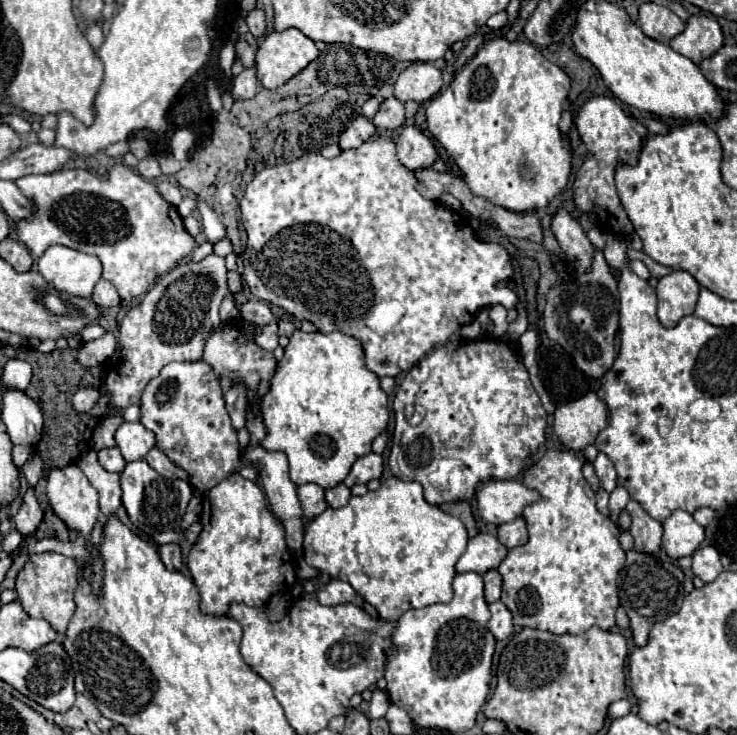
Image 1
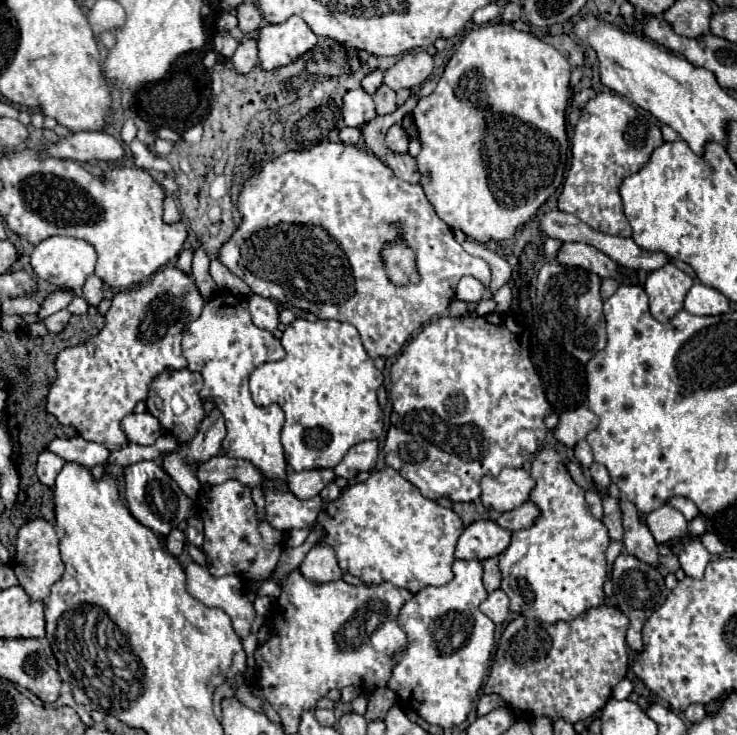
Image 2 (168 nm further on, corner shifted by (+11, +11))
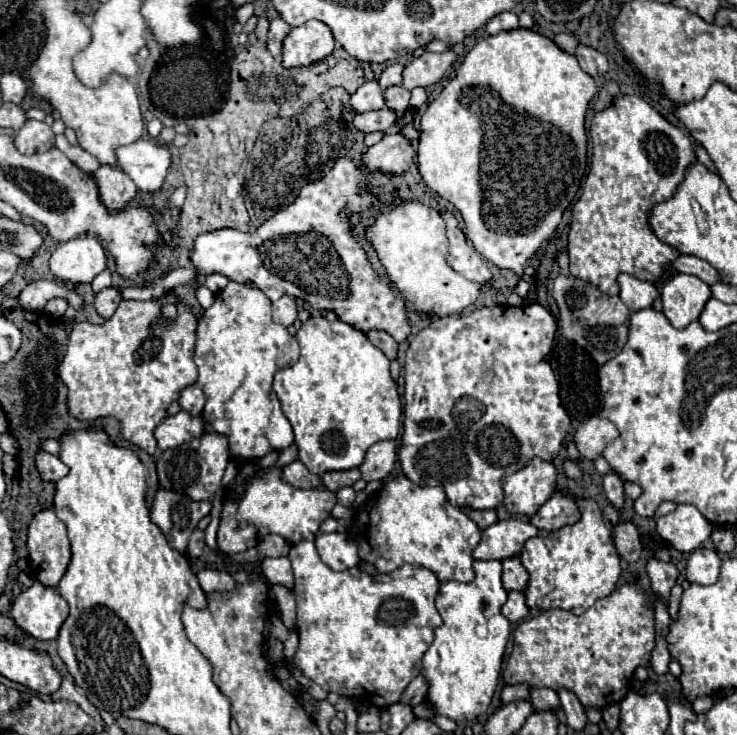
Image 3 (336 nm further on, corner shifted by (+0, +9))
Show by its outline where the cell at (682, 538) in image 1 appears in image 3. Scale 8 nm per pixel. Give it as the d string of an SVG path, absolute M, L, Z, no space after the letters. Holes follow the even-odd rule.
M679 504L671 514L657 518L657 532L679 552L693 552L711 536L711 522L691 504Z

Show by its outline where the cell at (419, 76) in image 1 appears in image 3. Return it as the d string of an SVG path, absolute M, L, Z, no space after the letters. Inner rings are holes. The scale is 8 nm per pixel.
M451 50L437 54L437 52L425 52L423 56L411 60L403 70L403 88L413 90L417 86L431 86L437 80L443 78L443 74L451 68L455 62L455 54Z

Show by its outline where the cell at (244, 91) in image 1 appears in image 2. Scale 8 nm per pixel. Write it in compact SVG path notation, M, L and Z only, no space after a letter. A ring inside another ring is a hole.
M254 36L246 38L238 46L238 50L232 56L232 64L234 64L238 74L248 74L258 64L258 44L256 44Z

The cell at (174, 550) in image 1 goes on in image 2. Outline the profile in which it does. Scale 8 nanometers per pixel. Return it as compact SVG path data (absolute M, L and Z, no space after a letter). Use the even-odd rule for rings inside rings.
M172 530L168 536L166 536L166 548L170 554L174 556L180 556L182 550L184 550L184 544L186 544L186 534L182 530Z

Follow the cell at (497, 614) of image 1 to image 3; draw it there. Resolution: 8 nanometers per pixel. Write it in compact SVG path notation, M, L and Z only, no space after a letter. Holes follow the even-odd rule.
M509 592L509 598L507 602L503 604L501 608L501 614L509 620L509 622L521 622L525 616L527 616L529 608L525 604L525 598L523 598L523 592Z

